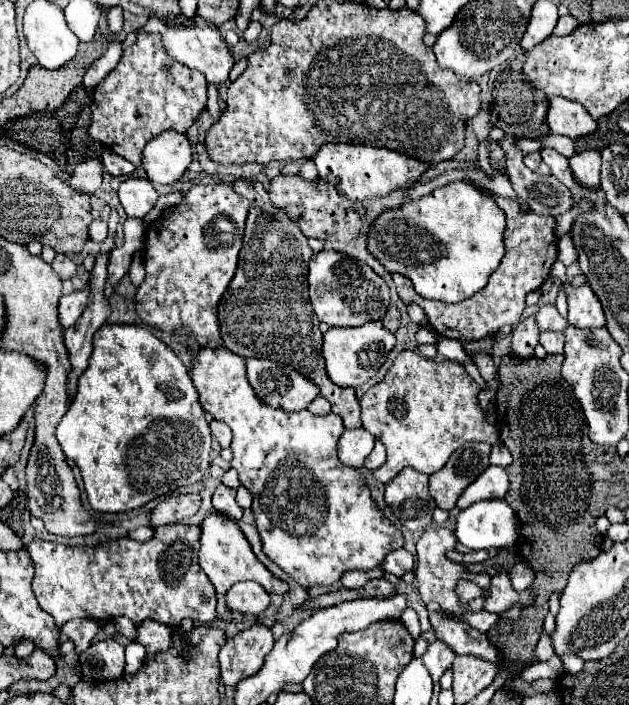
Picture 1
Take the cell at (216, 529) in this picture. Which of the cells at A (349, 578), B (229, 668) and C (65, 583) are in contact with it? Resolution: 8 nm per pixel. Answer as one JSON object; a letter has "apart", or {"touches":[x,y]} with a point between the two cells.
{"A":"apart","B":"apart","C":{"touches":[200,565]}}

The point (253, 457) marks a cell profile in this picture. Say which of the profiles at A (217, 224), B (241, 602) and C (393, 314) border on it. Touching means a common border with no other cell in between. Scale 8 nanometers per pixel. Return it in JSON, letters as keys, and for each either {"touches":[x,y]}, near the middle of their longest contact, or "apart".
{"A":{"touches":[212,347]},"B":"apart","C":"apart"}

